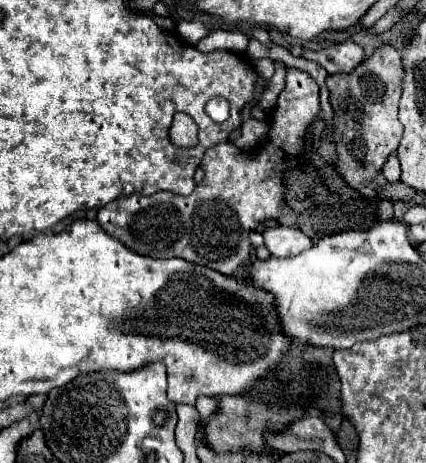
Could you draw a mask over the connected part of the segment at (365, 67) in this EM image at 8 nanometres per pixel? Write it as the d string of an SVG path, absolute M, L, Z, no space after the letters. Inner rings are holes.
M381 45L351 73L327 75L329 101L333 107L331 139L337 149L335 169L349 187L373 201L379 197L375 175L381 171L389 153L399 147L403 137L403 125L397 119L403 79L401 73L399 51L393 45Z

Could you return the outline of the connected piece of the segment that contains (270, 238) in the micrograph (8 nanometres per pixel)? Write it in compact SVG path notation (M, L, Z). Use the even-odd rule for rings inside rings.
M283 225L265 229L263 237L265 237L265 247L275 257L299 255L301 251L305 251L313 245L313 241L299 229L291 229L291 227L283 227Z

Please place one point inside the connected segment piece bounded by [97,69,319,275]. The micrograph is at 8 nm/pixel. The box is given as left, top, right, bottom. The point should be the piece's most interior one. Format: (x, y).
(236, 195)

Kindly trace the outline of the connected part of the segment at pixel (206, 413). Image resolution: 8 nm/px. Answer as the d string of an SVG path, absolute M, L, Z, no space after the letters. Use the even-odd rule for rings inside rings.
M198 397L196 408L199 412L201 420L205 421L205 419L208 419L213 413L215 413L217 405L217 400L213 397Z

